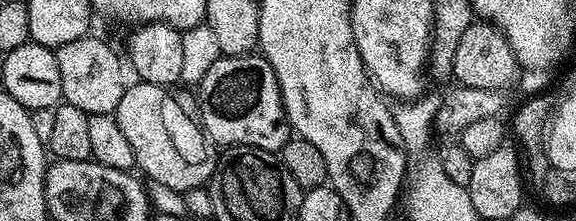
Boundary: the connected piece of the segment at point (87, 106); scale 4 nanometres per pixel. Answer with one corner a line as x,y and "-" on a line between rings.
94,34
83,35
69,45
54,48
57,57
57,70
61,73
62,102
77,105
87,115
114,115
121,97
127,92
128,80
123,80
125,63
103,39
94,39

